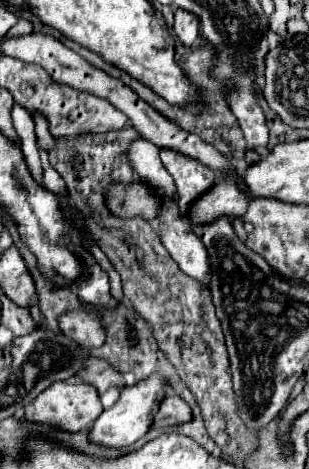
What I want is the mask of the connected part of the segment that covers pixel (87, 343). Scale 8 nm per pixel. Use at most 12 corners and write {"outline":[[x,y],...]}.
{"outline":[[67,312],[59,328],[81,348],[105,342],[97,314]]}

